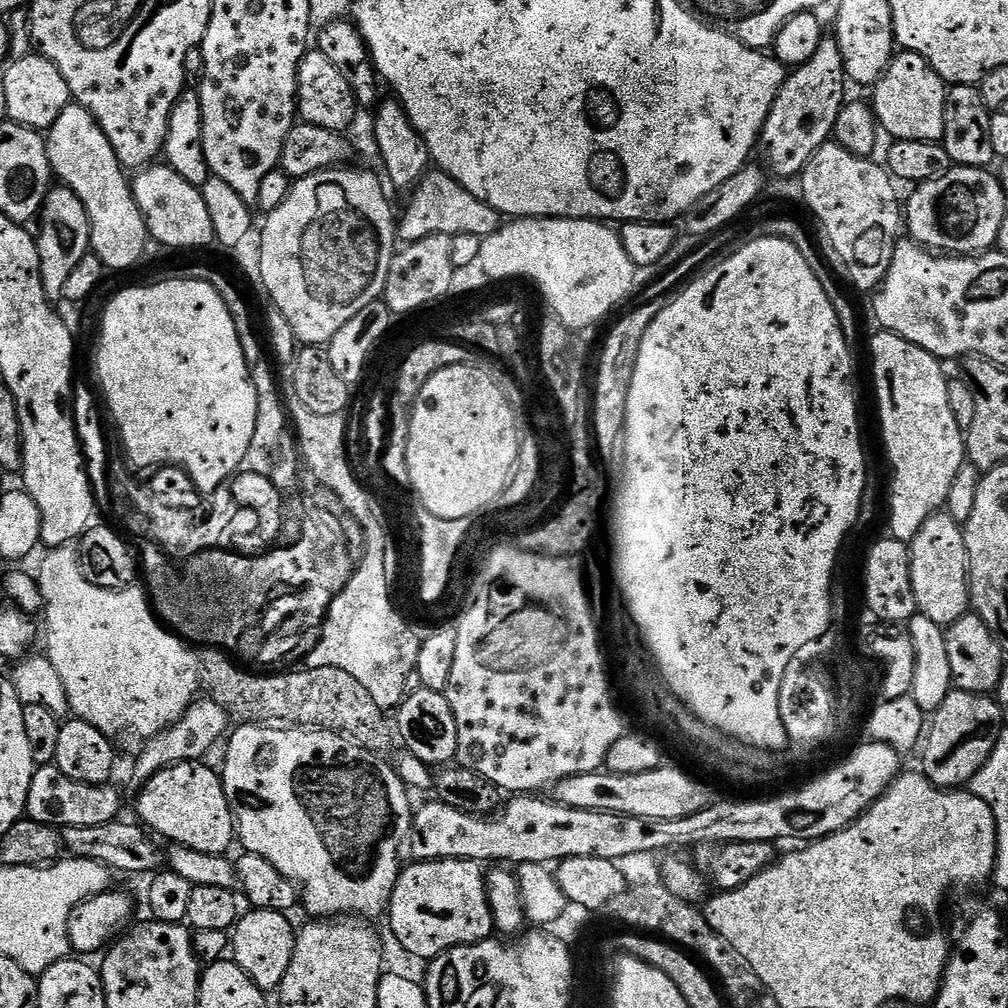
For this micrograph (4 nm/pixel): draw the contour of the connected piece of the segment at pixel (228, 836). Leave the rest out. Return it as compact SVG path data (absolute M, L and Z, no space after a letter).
M201 759L164 767L146 782L134 807L140 815L139 823L149 833L165 836L173 845L201 852L203 856L223 856L232 840L234 844L237 839L236 820L226 802L219 771L206 763Z

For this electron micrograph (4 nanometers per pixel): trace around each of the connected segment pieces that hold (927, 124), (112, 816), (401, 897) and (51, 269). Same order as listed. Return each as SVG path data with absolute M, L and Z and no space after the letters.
M897 51L884 76L871 89L870 107L876 113L876 122L889 132L892 140L944 139L944 103L948 97L944 80L931 66L913 52Z
M55 766L37 767L30 782L30 794L26 809L27 819L45 824L57 830L74 826L102 826L111 824L117 819L122 803L122 792L119 787L112 788L111 783L87 784L68 778Z
M425 860L412 862L401 871L386 909L386 917L392 923L396 940L412 956L421 956L424 962L442 955L450 948L463 944L477 944L493 935L492 911L488 906L486 872L474 860Z
M56 186L49 191L44 205L40 207L39 224L40 232L38 231L36 236L36 245L40 255L42 286L49 298L60 298L64 295L64 287L70 274L74 274L74 266L78 266L78 262L82 262L82 258L89 255L92 247L90 218L86 214L86 206L82 206L74 190Z

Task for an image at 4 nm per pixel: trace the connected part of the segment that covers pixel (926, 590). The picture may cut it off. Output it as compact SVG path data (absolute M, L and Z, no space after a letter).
M941 510L922 522L922 530L910 542L910 578L914 586L916 611L930 622L947 626L969 615L968 551L963 527Z

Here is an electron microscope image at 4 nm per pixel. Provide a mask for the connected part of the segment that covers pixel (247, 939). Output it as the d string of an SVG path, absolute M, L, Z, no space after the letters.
M265 908L248 910L237 919L235 928L230 932L231 959L235 960L236 965L242 970L246 970L246 974L250 974L250 978L265 994L275 993L279 989L282 978L286 978L286 970L290 970L290 958L294 958L297 929L292 928L288 919L289 917L283 912L271 912Z

